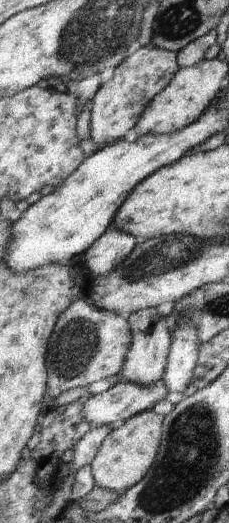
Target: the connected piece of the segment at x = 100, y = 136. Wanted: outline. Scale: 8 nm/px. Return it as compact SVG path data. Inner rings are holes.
M151 43L132 50L127 59L115 69L112 79L101 85L92 97L92 141L104 147L124 140L139 124L139 117L143 117L148 105L175 80L180 69L177 53L174 51L153 47Z

